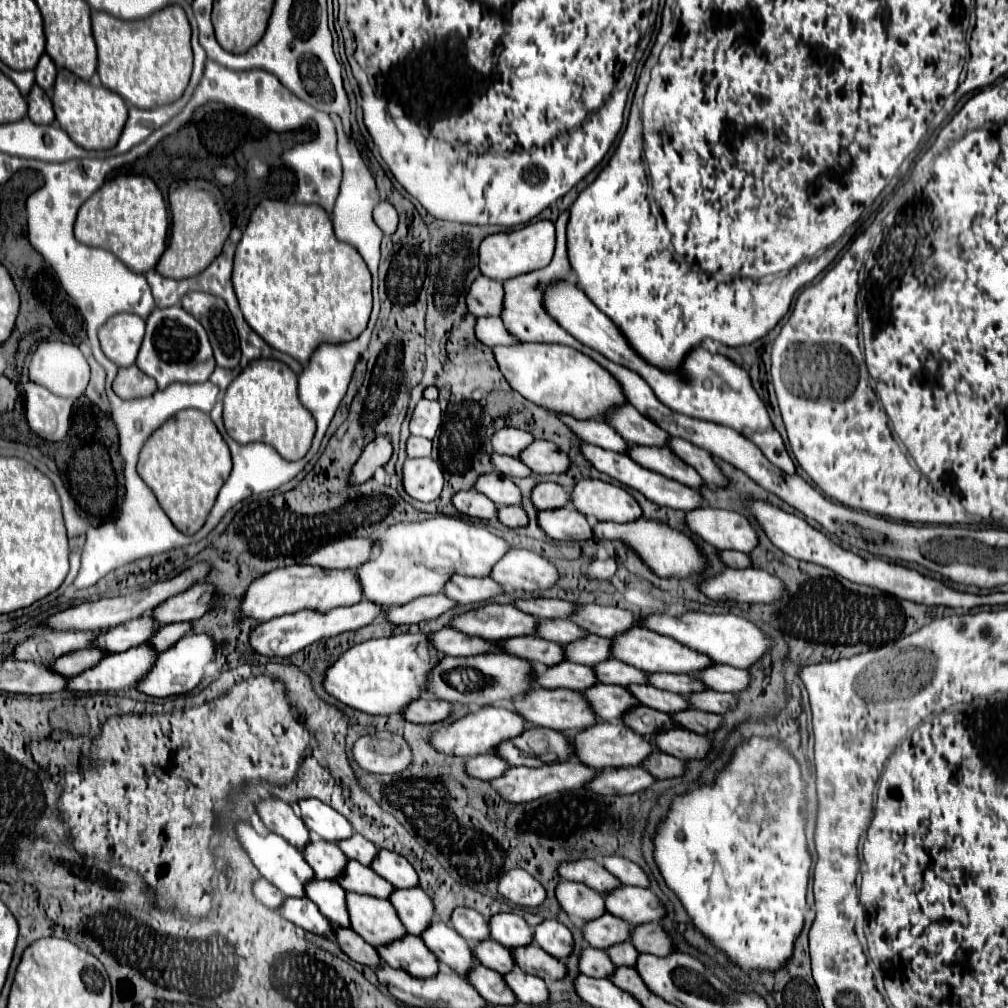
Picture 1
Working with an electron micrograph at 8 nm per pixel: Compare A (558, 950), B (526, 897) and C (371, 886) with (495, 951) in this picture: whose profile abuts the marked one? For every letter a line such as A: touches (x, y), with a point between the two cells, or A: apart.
A: apart
B: apart
C: apart

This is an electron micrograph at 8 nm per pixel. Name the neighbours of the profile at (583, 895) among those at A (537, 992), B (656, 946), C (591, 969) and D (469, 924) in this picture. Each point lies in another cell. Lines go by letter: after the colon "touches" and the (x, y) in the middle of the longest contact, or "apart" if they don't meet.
A: apart
B: apart
C: apart
D: apart

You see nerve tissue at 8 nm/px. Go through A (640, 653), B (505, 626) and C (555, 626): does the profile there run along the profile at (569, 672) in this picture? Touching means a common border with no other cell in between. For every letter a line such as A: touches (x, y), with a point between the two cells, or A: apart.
A: apart
B: apart
C: apart

